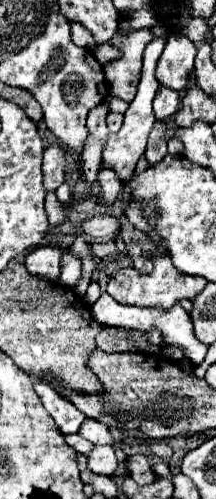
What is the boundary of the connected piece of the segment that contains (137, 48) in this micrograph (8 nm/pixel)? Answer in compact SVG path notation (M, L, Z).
M120 21L116 35L110 39L110 45L120 51L120 57L102 65L112 95L124 101L134 99L134 91L140 81L142 53L152 39L154 35L150 29L132 29L124 33L122 21Z

